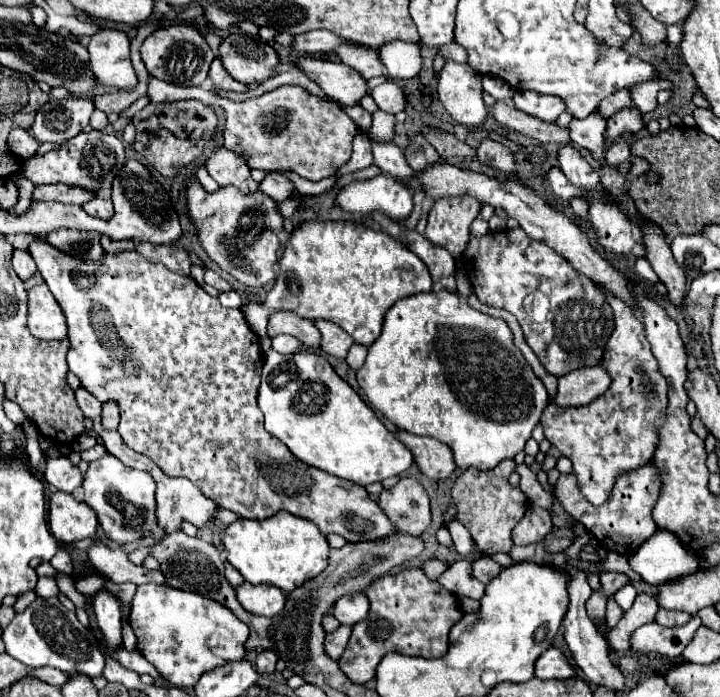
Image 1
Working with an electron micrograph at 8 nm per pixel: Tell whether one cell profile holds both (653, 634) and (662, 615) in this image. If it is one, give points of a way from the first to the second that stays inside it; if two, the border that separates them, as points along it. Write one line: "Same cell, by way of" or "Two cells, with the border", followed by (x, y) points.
Two cells, with the border (655, 622), (658, 623), (658, 625), (663, 625), (667, 628), (682, 627), (682, 625), (686, 625), (686, 623), (690, 622), (692, 616)

